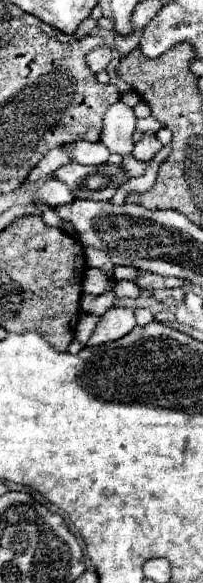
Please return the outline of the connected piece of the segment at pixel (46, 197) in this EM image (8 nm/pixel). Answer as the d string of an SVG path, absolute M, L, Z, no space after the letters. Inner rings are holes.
M49 179L43 185L39 185L33 193L33 203L45 203L49 207L57 207L57 205L67 205L73 201L73 195L69 191L69 187L61 181Z

